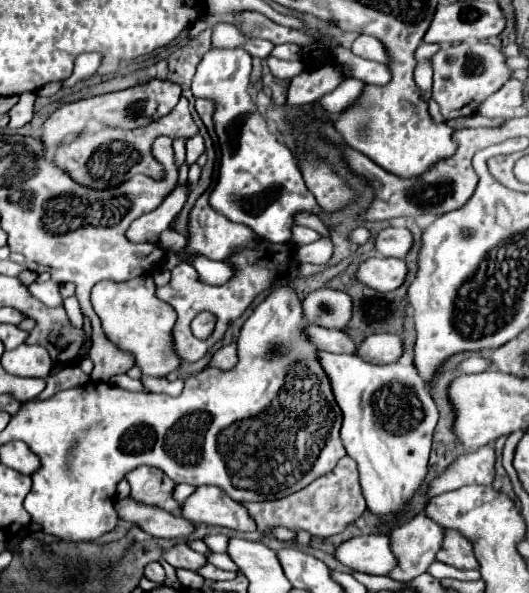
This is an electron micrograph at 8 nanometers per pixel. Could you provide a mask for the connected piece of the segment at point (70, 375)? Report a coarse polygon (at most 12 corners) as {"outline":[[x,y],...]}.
{"outline":[[78,365],[50,375],[36,399],[48,399],[62,389],[86,385],[90,375]]}

